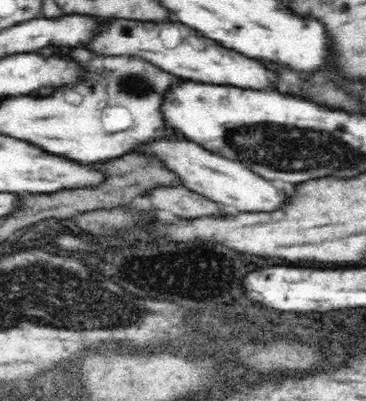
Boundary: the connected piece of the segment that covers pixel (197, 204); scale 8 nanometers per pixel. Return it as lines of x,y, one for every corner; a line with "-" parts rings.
177,184
175,188
173,188
173,185
169,185
167,188
165,188
165,186
153,188
145,198
147,198
155,208
169,210
169,212
173,212
175,216
203,216
203,212
221,212
221,210
217,208
217,204
211,204
209,200
203,200
204,196
195,194
195,192
180,184

